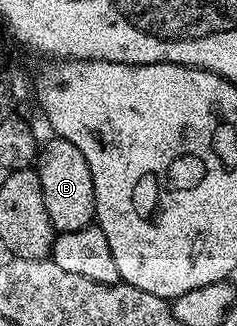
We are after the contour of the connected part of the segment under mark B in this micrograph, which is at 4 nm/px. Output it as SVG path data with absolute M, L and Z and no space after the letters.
M50 138L50 143L40 148L35 160L35 170L39 177L39 185L43 185L43 202L47 204L47 217L51 217L53 230L57 233L75 233L75 229L83 229L94 222L97 210L95 209L95 193L91 181L91 169L87 165L87 157L71 145L66 139Z

